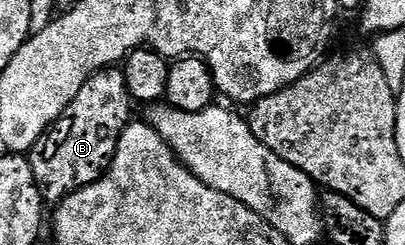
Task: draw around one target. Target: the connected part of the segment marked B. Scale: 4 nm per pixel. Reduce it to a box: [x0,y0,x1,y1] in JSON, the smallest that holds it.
[29,66,133,206]

